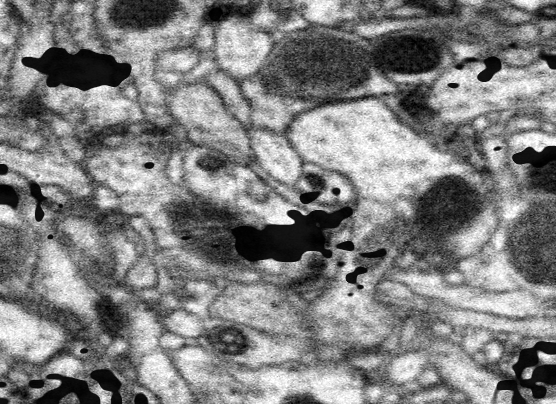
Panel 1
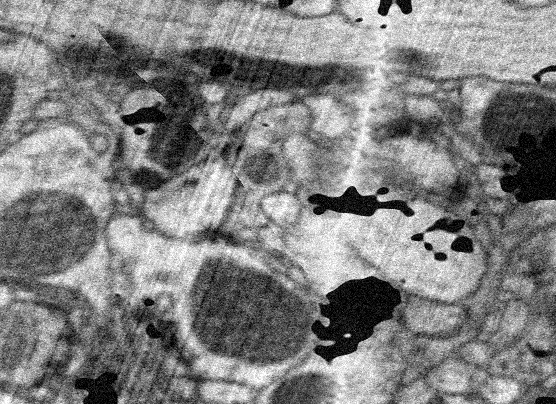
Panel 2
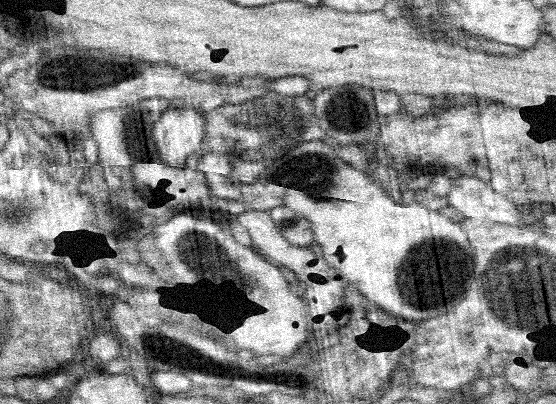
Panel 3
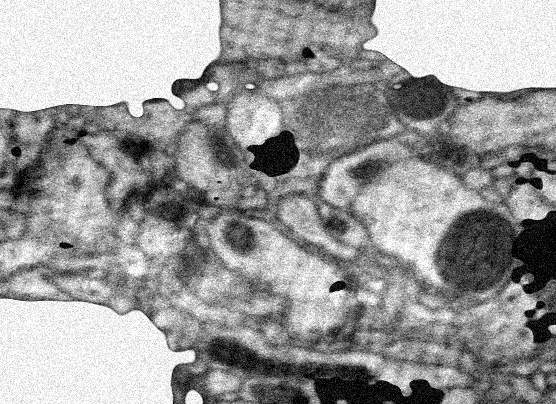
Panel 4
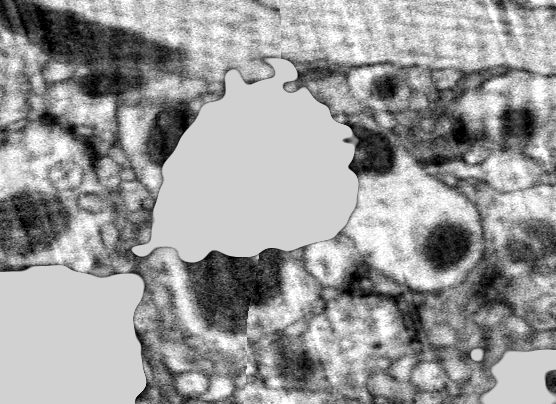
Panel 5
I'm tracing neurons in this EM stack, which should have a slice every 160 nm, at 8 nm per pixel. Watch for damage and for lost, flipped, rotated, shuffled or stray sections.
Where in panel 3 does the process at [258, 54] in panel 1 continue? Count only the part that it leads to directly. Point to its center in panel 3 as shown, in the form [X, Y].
[179, 132]

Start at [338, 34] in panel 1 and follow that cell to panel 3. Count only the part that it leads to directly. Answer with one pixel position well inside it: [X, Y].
[254, 134]

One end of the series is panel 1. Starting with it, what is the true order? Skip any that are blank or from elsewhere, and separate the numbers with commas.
1, 4, 3, 5, 2

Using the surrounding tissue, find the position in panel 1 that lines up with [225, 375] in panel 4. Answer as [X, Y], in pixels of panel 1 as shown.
[191, 319]

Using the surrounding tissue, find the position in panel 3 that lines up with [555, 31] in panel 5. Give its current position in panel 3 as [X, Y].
[520, 69]

